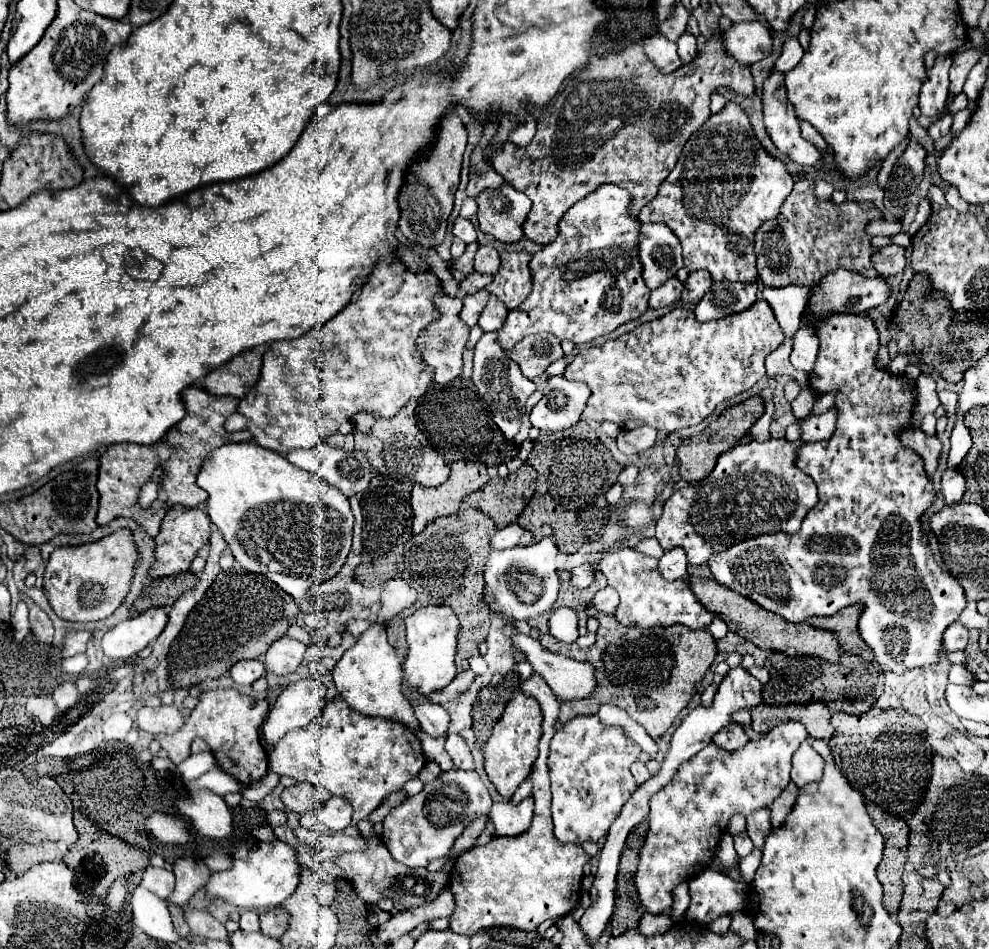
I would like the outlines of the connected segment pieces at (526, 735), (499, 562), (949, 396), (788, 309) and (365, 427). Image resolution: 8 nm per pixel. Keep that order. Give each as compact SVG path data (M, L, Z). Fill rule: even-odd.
M518 691L506 705L500 721L492 729L488 743L484 745L484 769L504 799L510 799L518 785L530 775L532 763L538 757L538 739L542 735L542 711L534 697Z
M542 539L526 549L516 549L512 553L494 553L490 555L484 567L484 581L488 593L494 599L494 609L512 615L514 619L532 619L552 609L558 597L558 575L556 575L556 555L558 549L552 539Z
M940 391L938 397L940 397L940 405L946 409L946 419L950 419L954 415L954 411L956 411L958 395L952 393L952 391Z
M764 287L762 297L770 303L784 335L792 339L792 333L796 331L800 323L800 315L806 307L806 299L810 287L786 287L786 289L768 289Z
M358 413L356 417L352 417L352 425L354 425L354 429L358 429L358 431L362 431L362 433L368 433L370 431L370 427L374 425L374 417L372 415L368 415L368 413Z

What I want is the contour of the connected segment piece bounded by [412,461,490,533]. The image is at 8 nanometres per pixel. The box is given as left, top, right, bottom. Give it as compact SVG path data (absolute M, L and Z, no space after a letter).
M456 461L450 465L450 477L446 483L442 483L440 487L422 487L422 485L414 485L412 489L412 509L414 509L414 533L422 533L424 527L438 519L438 517L448 517L448 515L456 515L462 503L462 497L466 497L468 493L474 493L476 489L484 487L490 481L490 475L486 471L484 463L478 461Z

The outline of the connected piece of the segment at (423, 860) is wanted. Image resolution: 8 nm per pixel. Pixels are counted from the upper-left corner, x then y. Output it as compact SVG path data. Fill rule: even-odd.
M442 771L434 781L426 783L418 795L408 797L408 801L386 815L382 823L382 841L398 863L412 869L426 867L432 859L446 857L454 839L466 829L466 825L488 815L490 807L490 793L476 771Z

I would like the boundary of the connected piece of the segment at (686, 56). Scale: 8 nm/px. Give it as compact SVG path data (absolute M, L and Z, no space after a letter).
M684 33L676 45L678 45L678 57L682 59L682 63L690 63L696 57L696 39L690 33Z

